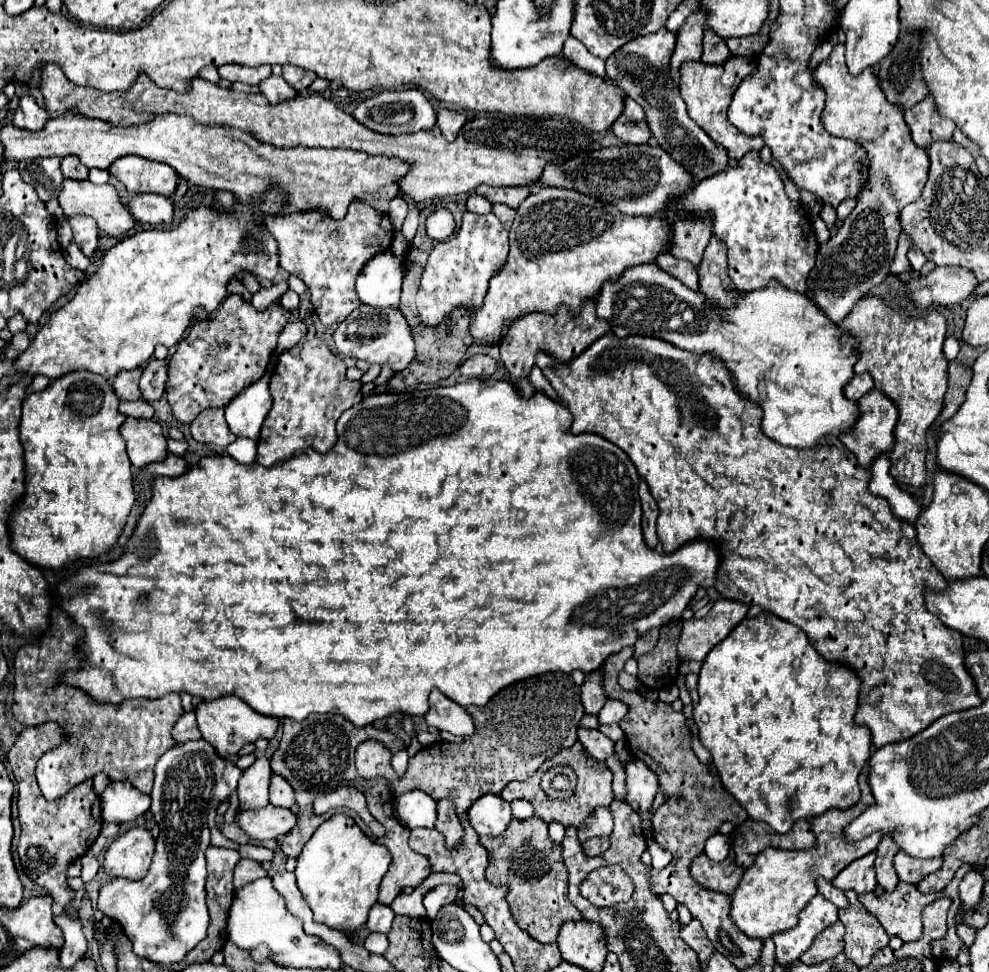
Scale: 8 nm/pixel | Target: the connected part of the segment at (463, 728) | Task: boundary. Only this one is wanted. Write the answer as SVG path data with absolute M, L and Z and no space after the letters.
M432 689L430 709L424 717L430 727L436 727L440 731L448 731L448 733L460 735L460 737L474 735L474 719L470 717L470 713L466 713L464 707L460 707L456 701L448 699L438 689Z

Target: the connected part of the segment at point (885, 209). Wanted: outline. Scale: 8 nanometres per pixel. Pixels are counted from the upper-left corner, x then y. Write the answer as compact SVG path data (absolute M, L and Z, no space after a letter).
M838 45L814 71L816 81L826 91L822 123L830 135L856 141L868 153L870 167L868 179L856 197L854 211L838 233L818 247L816 265L808 275L808 295L832 323L842 321L856 301L868 295L870 289L880 285L890 273L900 235L900 211L922 195L930 169L928 149L912 143L912 135L904 123L904 109L884 99L884 91L880 91L880 83L876 83L876 69L850 75L844 51L846 47Z

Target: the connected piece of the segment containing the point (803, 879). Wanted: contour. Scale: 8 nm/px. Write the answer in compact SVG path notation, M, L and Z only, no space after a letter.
M866 767L860 773L860 789L862 789L862 799L850 807L850 809L830 809L818 817L814 817L814 835L818 839L818 847L814 851L776 851L776 849L766 849L758 855L756 863L746 869L742 875L734 895L732 895L732 905L730 905L730 919L738 925L742 933L746 933L752 939L770 939L772 935L780 931L788 931L796 927L798 923L798 913L800 909L818 893L816 879L826 877L834 879L844 867L848 867L852 861L858 857L864 857L866 853L872 853L878 843L880 843L880 833L870 835L868 839L850 843L846 841L840 833L842 829L854 821L870 803L874 803L870 785L868 785L868 775Z

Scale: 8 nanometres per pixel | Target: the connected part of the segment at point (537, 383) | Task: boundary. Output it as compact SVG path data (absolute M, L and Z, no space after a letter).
M532 367L532 371L530 371L530 375L528 375L528 381L538 389L538 391L544 391L548 397L552 397L552 399L556 399L556 393L554 393L554 389L552 389L552 385L544 379L544 375L542 375L542 371L540 371L540 367Z

